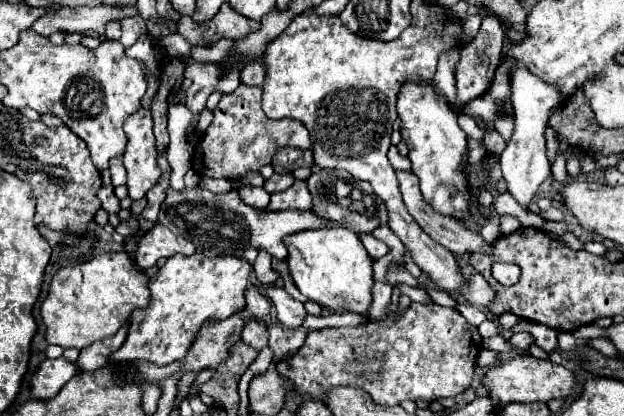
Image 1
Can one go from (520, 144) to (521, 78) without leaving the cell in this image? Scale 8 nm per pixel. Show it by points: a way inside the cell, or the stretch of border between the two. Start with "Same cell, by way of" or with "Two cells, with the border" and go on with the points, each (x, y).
Same cell, by way of (527, 112)

